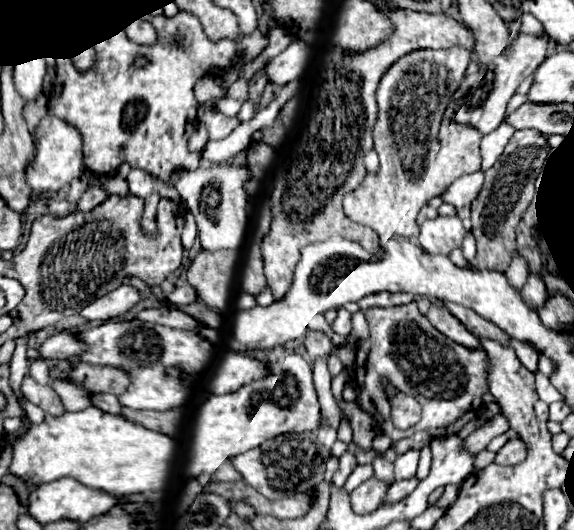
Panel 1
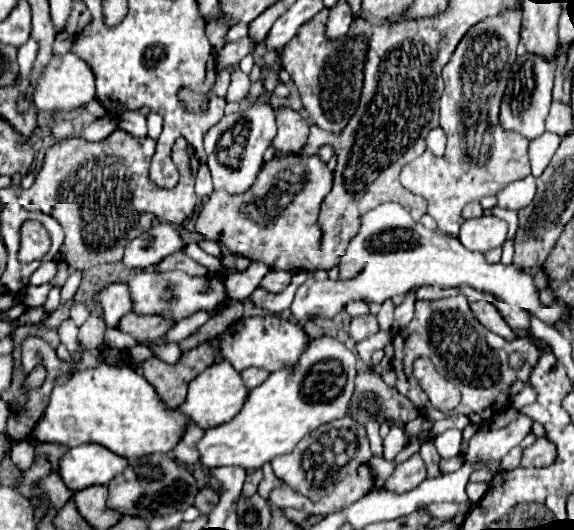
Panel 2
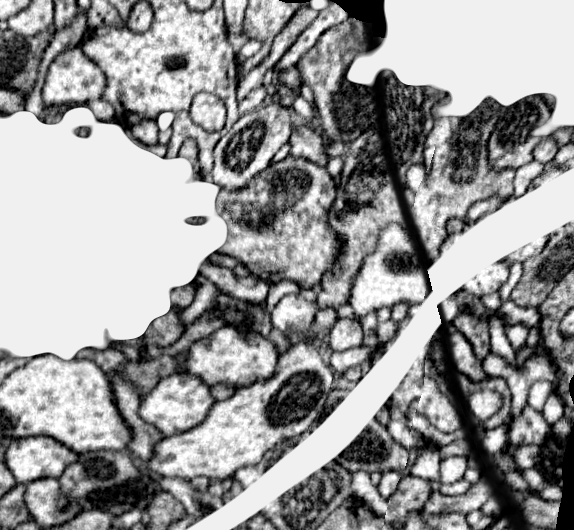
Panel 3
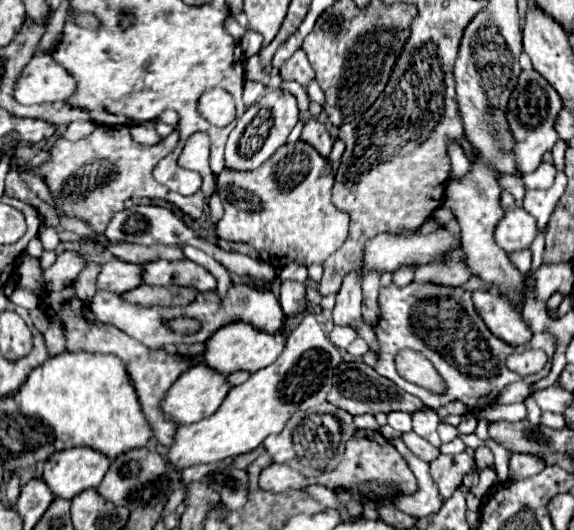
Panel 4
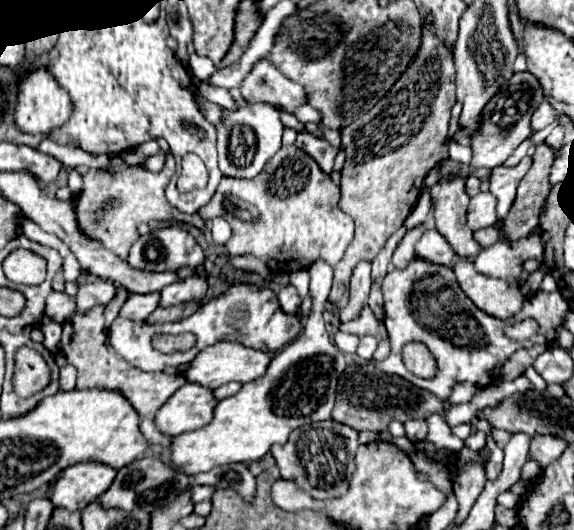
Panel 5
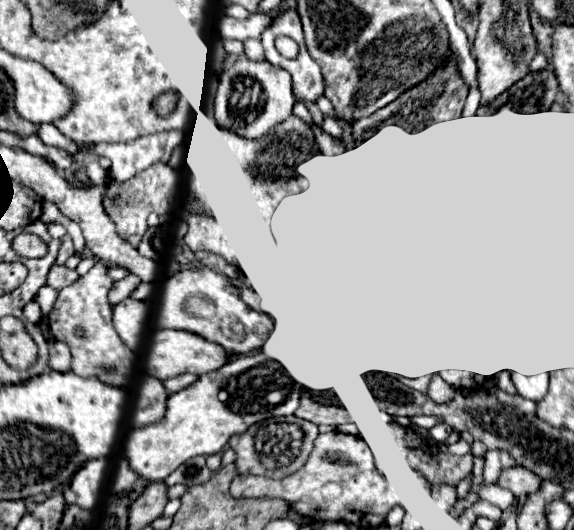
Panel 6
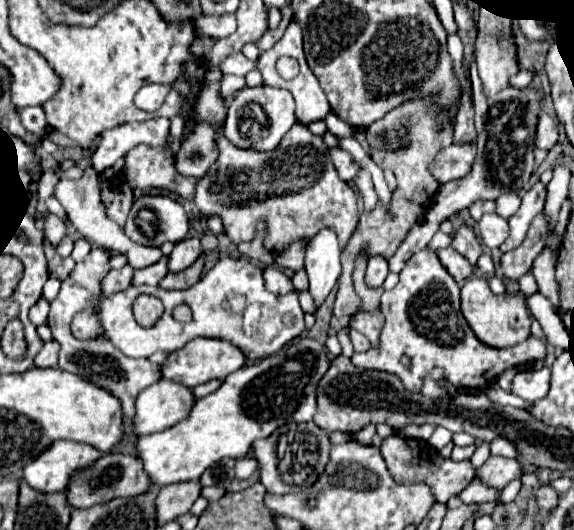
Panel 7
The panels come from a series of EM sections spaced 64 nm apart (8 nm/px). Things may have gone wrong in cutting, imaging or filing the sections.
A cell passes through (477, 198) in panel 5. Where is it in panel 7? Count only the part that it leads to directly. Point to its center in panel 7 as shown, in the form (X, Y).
(493, 228)

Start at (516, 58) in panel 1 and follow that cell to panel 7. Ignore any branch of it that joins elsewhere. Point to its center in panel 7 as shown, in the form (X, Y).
(506, 125)

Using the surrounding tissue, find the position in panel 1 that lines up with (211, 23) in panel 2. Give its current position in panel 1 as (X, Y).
(196, 73)

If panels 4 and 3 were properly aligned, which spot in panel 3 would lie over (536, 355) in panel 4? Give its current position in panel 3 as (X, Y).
(498, 394)

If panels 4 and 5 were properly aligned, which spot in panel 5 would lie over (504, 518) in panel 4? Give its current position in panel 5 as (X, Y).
(537, 501)

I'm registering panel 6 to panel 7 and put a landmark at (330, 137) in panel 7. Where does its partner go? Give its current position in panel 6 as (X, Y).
(324, 128)

